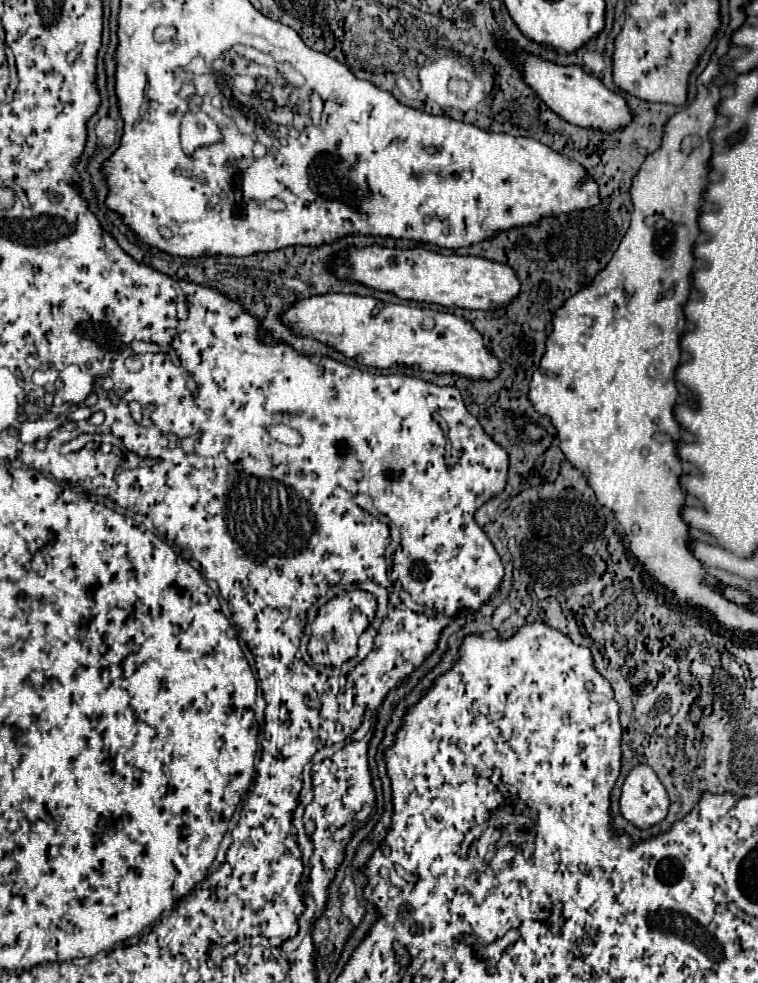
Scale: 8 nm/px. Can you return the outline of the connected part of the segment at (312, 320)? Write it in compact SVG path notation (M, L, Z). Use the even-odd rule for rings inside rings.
M320 294L312 298L298 300L284 316L282 320L298 330L302 336L312 336L324 344L334 344L338 352L342 352L348 358L358 360L364 366L370 368L394 368L394 366L412 366L420 368L424 372L434 374L458 374L470 380L494 380L500 374L500 360L498 356L486 346L486 340L482 334L462 316L454 316L448 312L432 312L430 308L418 308L418 306L404 306L404 304L390 304L380 302L370 296L358 296L358 294ZM432 316L436 320L434 330L424 330L422 320Z

